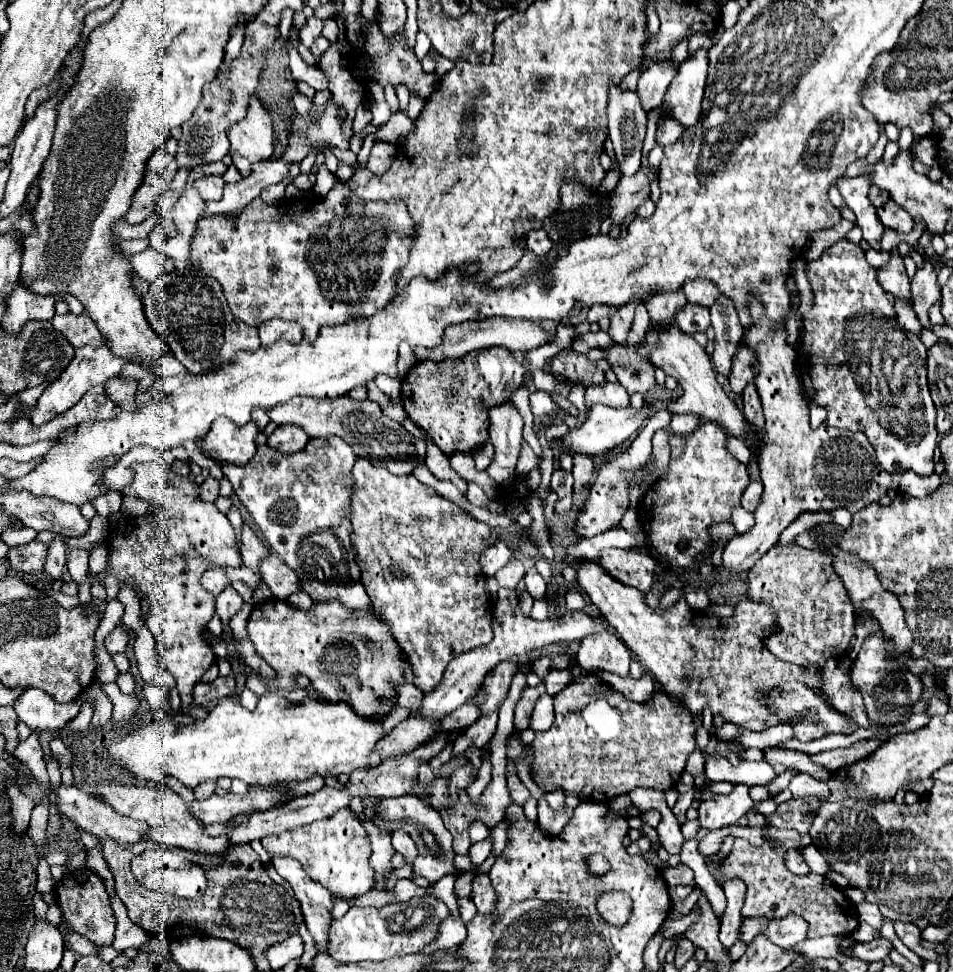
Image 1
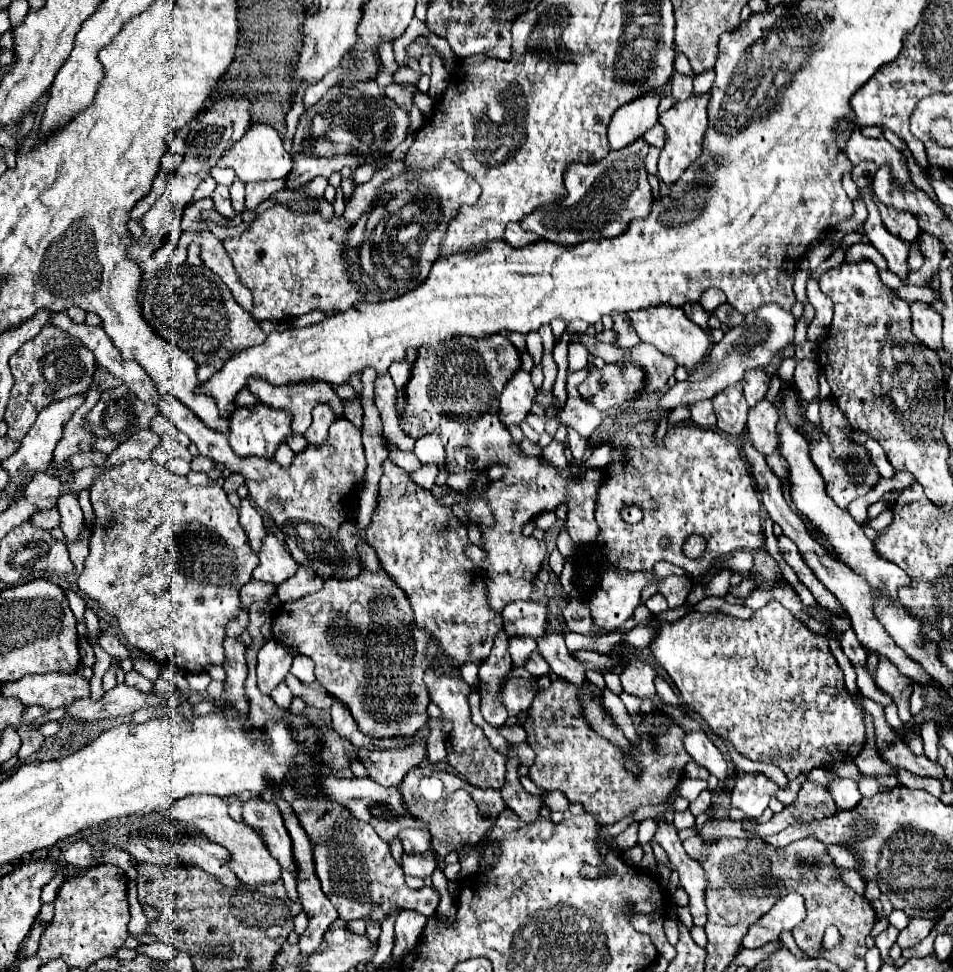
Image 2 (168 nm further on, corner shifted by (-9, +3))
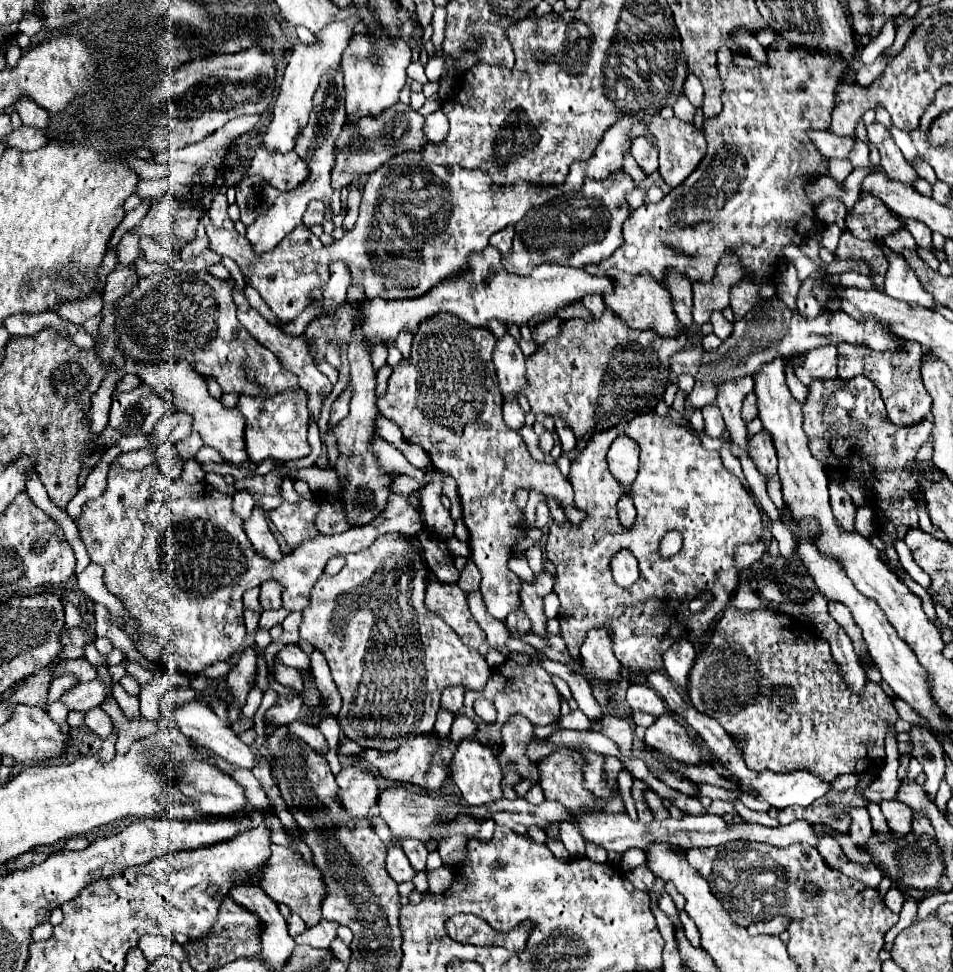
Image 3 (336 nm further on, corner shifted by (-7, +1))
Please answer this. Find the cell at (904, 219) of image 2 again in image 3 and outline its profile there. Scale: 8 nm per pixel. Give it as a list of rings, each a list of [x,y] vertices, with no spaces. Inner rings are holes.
[[[864,195],[864,199],[860,199],[846,215],[846,227],[854,237],[870,241],[896,233],[898,229],[902,229],[902,223],[898,217],[894,217],[892,211],[882,207],[878,199]]]

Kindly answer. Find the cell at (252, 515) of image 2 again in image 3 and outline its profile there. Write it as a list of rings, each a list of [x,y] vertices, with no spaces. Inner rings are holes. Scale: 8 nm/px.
[[[236,491],[234,493],[234,511],[242,519],[250,517],[250,511],[254,509],[254,505],[256,505],[256,501],[254,501],[254,495],[252,493],[248,493],[248,491]]]

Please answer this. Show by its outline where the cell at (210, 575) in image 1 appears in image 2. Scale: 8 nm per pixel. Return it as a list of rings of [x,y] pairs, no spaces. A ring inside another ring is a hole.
[[[252,579],[246,585],[242,585],[240,601],[242,601],[242,605],[250,605],[252,601],[266,601],[268,595],[274,593],[274,589],[276,589],[274,585],[264,585],[264,583]]]

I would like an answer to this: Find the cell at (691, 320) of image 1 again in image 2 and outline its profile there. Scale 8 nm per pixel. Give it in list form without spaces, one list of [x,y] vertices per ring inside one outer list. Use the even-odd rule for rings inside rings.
[[[696,303],[696,305],[684,305],[684,313],[686,313],[698,327],[708,329],[708,319],[712,317],[710,311],[704,311],[704,309]]]

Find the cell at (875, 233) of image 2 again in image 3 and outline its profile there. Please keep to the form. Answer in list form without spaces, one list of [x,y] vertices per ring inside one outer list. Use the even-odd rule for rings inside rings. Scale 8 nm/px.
[[[884,249],[886,255],[890,255],[890,267],[886,273],[886,295],[908,303],[910,307],[924,307],[934,311],[936,299],[922,287],[916,273],[906,265],[900,253],[894,253],[890,249]]]

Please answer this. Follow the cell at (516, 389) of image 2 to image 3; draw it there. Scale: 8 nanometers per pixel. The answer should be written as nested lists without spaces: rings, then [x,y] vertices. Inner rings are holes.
[[[510,333],[496,341],[492,359],[502,395],[520,395],[520,389],[526,387],[526,359],[518,347],[518,341]]]

